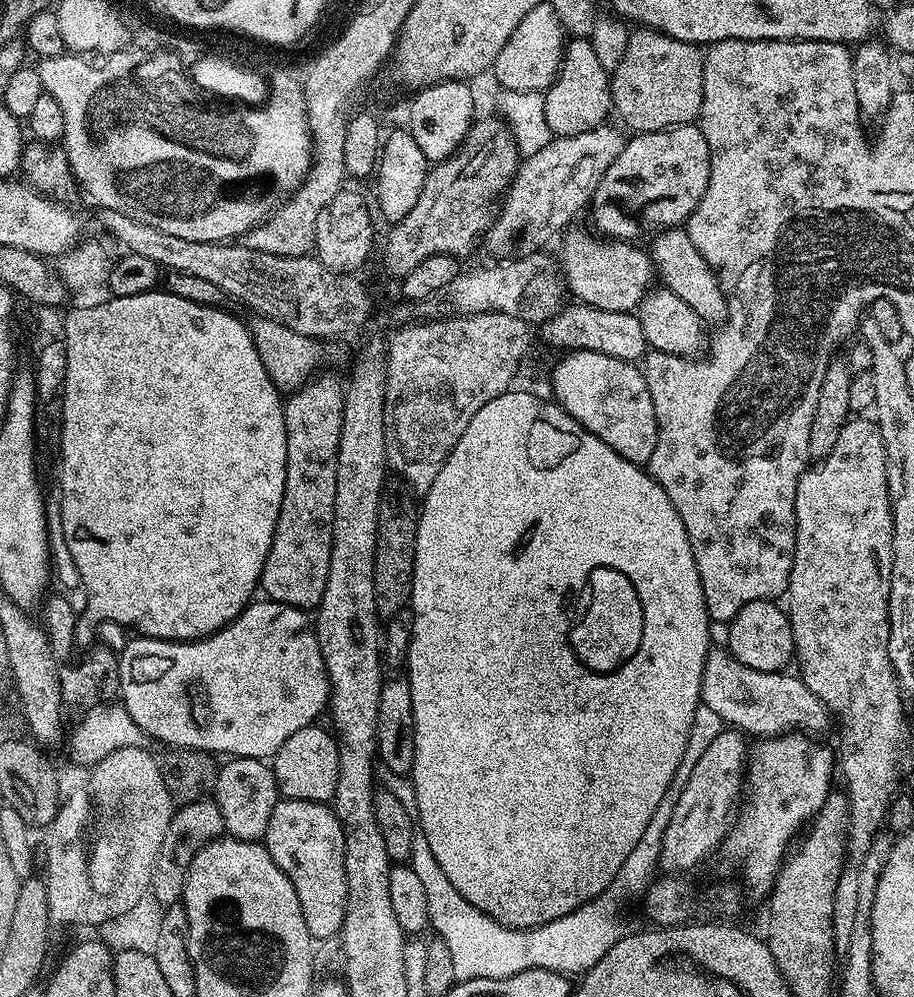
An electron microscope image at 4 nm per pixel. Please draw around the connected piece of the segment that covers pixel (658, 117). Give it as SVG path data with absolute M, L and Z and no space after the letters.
M637 27L618 66L610 72L615 115L620 115L633 133L693 123L702 110L703 77L704 52L697 45L652 28Z

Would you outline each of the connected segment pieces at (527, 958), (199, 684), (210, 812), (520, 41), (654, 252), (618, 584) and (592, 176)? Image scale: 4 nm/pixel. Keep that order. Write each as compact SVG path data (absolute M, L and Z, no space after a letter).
M705 706L697 708L692 719L692 729L688 735L688 745L682 754L682 762L678 762L678 770L674 770L674 778L662 794L662 802L658 802L658 810L650 817L650 823L638 838L634 850L630 850L626 862L622 862L622 870L606 886L602 894L598 894L590 902L578 906L570 914L548 924L541 924L539 928L503 928L497 920L492 920L482 910L475 908L454 886L450 886L450 878L442 874L442 866L438 866L438 858L430 854L430 846L426 846L426 838L420 831L414 834L412 859L410 866L414 874L418 874L422 886L426 889L426 906L431 927L436 927L435 935L450 946L450 959L454 961L454 974L457 981L486 978L487 980L501 980L510 978L522 970L531 968L545 968L551 972L565 974L583 974L610 950L625 935L624 920L620 915L624 912L624 903L631 896L639 897L652 883L658 872L660 850L662 848L662 834L666 834L666 826L670 822L670 814L674 814L674 806L682 795L686 781L694 765L702 758L702 753L714 738L722 731L722 721L714 710Z
M257 599L248 605L237 620L232 620L225 628L218 629L213 636L204 636L200 640L159 640L153 636L137 635L129 639L126 645L119 649L120 658L120 695L122 708L129 712L130 718L144 731L146 737L161 740L164 744L172 744L173 749L193 748L199 752L221 754L228 758L249 756L255 760L264 760L275 756L276 751L298 730L307 724L316 724L319 716L325 715L330 704L332 684L328 681L328 671L322 658L320 643L309 613L302 608L291 608L289 604L279 604L276 600Z
M205 798L198 802L179 805L170 818L161 848L158 850L157 860L154 862L149 882L151 899L156 899L160 906L181 903L188 871L198 850L206 847L211 840L219 840L224 835L222 810L218 810L215 799Z
M542 2L518 22L514 34L502 46L494 65L496 80L501 89L513 92L543 93L556 81L560 73L560 64L564 61L564 46L566 43L566 29L558 18L558 14L548 2Z
M677 226L672 229L663 229L653 237L650 247L650 259L657 272L661 285L676 296L682 298L700 320L710 326L722 326L728 320L728 301L715 272L704 258L698 254L697 247L689 238L687 229Z
M596 568L590 573L586 577L587 592L588 605L580 621L571 625L568 643L591 672L614 672L636 653L640 644L640 628L644 624L640 599L630 578L613 568Z
M605 122L594 130L586 130L577 136L555 137L549 144L542 146L538 154L523 157L519 168L516 169L516 177L513 178L512 185L504 194L496 219L492 221L488 231L482 237L483 247L488 247L492 252L508 252L516 240L516 235L524 231L525 236L520 240L519 251L524 254L539 252L555 232L563 233L573 223L571 220L575 218L576 212L582 211L583 208L585 211L591 205L592 195L598 190L598 182L602 182L614 158L622 154L626 139L625 133L620 133L618 129L611 128L610 125L611 123Z

